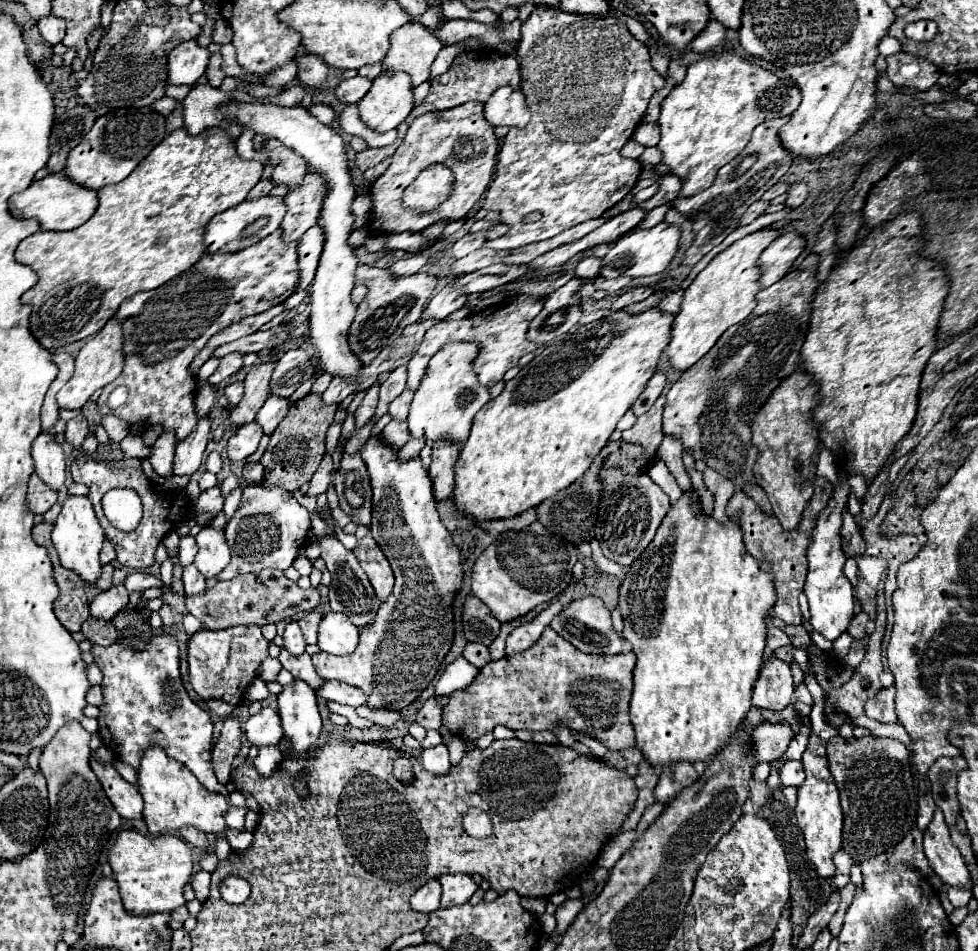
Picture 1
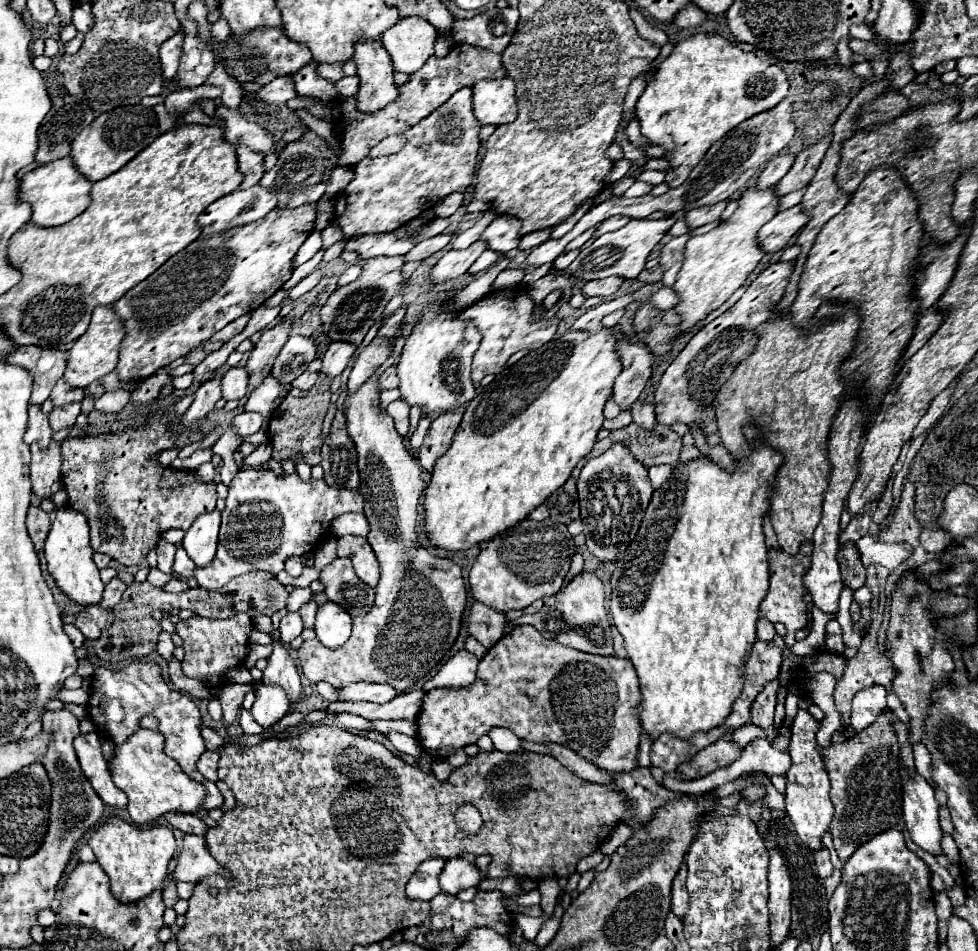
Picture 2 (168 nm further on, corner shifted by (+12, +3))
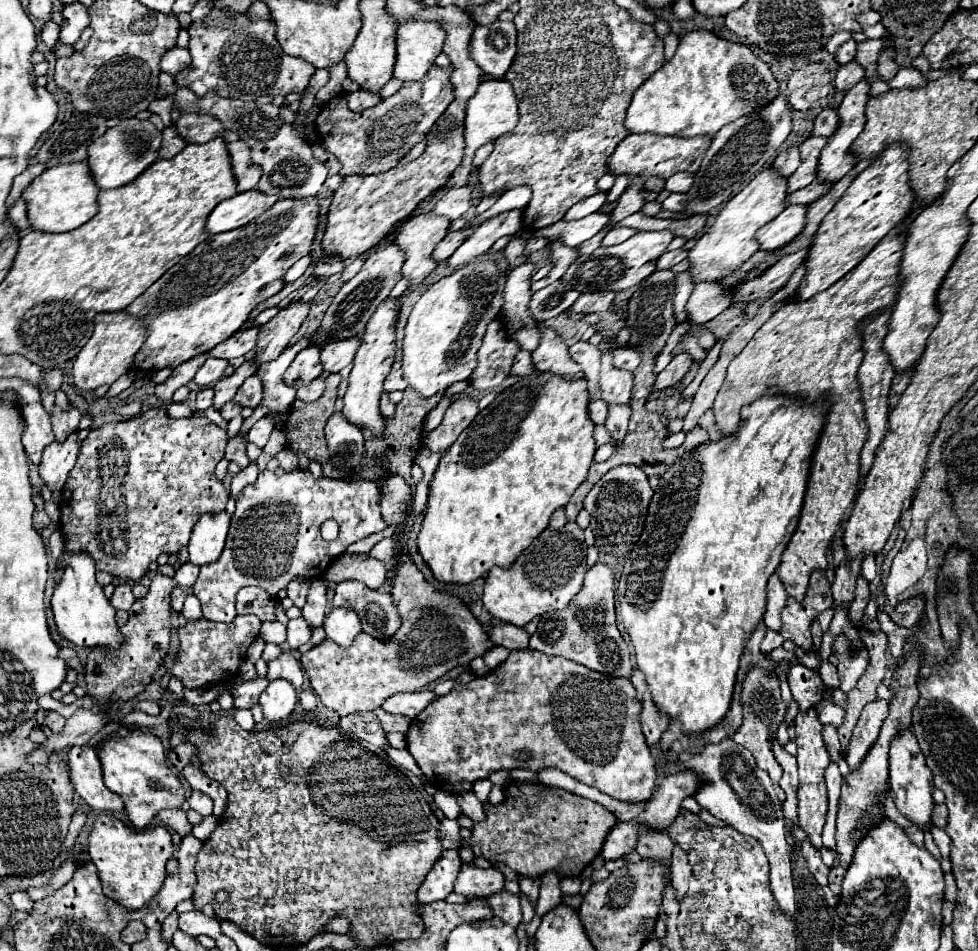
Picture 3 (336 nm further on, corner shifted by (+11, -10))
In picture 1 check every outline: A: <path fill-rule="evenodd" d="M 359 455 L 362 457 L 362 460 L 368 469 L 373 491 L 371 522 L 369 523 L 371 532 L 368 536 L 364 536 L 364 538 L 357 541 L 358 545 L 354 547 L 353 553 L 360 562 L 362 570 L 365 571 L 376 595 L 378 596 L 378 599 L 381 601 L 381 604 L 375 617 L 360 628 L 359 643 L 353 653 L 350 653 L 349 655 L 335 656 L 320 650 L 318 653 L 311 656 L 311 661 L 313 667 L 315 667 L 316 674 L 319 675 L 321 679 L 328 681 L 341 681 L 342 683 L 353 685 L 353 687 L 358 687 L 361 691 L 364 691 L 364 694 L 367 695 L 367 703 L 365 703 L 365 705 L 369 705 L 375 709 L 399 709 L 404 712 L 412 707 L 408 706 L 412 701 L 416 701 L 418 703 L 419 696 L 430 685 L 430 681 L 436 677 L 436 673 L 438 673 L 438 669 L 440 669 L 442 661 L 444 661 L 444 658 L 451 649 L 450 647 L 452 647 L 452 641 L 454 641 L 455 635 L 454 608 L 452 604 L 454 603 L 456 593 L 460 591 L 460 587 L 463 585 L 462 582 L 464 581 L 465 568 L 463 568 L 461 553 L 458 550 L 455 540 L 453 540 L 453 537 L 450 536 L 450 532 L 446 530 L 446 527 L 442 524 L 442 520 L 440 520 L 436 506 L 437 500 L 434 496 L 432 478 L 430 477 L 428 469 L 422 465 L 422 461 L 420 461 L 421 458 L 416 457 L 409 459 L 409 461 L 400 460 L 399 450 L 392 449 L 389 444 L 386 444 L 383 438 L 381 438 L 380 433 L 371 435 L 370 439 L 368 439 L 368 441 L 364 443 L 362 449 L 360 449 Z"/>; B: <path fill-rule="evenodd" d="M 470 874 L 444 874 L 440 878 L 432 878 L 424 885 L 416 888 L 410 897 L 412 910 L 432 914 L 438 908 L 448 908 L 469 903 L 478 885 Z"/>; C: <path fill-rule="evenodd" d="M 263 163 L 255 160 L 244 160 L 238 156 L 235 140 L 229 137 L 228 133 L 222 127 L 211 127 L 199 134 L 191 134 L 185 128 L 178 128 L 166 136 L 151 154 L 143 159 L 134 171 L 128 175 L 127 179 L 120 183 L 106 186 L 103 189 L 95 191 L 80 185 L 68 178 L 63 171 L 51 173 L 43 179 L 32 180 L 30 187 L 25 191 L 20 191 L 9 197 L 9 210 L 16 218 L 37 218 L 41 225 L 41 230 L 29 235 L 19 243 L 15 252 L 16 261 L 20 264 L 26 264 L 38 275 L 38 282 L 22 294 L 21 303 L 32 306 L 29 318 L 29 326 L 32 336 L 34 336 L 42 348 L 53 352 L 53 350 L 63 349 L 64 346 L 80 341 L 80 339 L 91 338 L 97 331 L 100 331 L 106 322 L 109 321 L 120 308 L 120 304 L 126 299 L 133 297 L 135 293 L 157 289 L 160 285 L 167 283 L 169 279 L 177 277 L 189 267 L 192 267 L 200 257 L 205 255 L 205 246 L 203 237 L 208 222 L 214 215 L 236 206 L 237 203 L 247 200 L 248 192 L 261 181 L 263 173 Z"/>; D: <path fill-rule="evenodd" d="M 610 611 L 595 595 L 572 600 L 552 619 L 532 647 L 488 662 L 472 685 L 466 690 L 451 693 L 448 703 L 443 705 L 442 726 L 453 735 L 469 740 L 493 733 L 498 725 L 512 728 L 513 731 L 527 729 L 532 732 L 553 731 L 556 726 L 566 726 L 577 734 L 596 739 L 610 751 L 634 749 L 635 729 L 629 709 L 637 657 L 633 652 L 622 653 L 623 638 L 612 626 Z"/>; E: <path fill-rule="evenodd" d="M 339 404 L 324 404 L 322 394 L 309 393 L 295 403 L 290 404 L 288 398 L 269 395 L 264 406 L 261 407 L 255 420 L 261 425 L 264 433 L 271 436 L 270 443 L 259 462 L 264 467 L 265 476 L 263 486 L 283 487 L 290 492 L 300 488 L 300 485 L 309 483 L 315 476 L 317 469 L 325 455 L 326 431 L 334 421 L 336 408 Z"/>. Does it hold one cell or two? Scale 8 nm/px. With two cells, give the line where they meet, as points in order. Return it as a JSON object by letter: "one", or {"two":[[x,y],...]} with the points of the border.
{"A":{"two":[[370,533],[389,563],[394,577],[391,591],[381,602]]},"B":{"two":[[439,878],[441,884],[440,907]]},"C":{"two":[[97,191],[98,203],[96,210],[82,224],[62,231],[41,230]]},"D":{"two":[[548,626],[583,652],[599,653],[602,655],[621,653]]},"E":{"two":[[290,404],[283,419],[275,427],[271,436]]}}

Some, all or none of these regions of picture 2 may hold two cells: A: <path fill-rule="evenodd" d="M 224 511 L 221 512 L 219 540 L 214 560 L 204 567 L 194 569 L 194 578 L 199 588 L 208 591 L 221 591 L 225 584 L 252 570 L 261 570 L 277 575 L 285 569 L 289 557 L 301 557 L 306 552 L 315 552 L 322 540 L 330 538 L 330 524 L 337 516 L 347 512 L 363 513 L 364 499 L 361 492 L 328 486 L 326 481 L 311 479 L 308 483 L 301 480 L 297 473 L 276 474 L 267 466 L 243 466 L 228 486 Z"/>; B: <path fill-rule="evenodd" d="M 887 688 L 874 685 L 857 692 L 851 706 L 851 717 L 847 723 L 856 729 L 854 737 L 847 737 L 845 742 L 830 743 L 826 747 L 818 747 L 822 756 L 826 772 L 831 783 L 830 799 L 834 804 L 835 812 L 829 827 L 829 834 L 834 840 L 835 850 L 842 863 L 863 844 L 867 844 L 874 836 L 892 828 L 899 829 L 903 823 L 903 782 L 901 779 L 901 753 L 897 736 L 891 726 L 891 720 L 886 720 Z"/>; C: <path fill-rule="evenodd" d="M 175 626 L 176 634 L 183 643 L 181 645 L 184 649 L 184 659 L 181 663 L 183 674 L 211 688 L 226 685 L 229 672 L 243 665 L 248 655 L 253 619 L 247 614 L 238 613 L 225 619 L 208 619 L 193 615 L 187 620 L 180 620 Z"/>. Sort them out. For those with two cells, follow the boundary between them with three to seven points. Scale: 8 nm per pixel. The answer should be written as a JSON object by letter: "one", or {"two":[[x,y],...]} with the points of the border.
{"A":"one","B":{"two":[[884,715],[877,717],[869,725],[857,732]]},"C":"one"}

